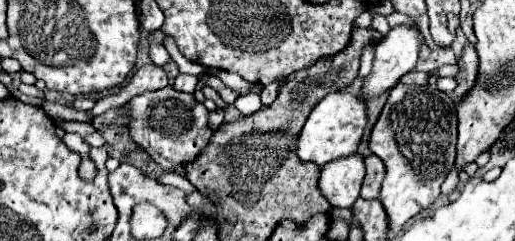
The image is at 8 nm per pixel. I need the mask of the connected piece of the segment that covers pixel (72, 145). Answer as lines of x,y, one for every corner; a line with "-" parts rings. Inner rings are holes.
66,132
62,140
65,141
65,145
67,145
69,149
77,151
79,155
87,155
87,153
89,153
89,145
76,133

